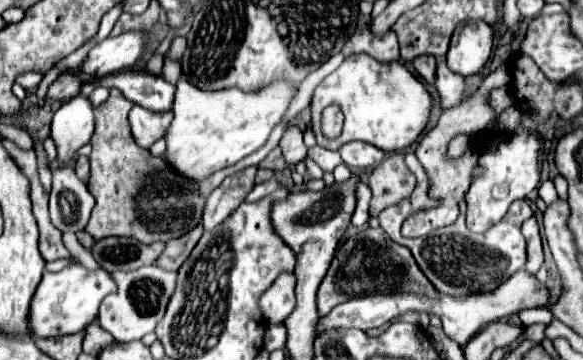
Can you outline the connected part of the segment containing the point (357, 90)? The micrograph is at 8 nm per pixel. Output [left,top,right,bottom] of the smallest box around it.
[311,55,431,153]

